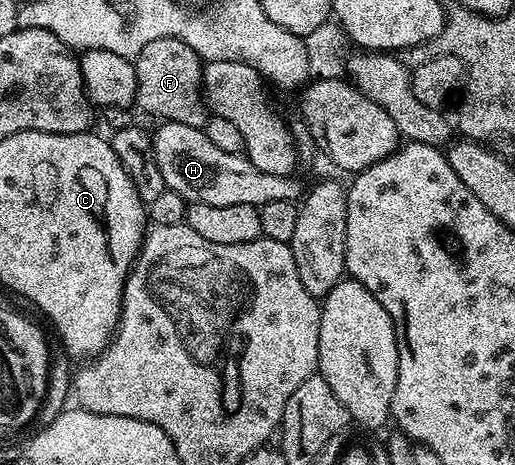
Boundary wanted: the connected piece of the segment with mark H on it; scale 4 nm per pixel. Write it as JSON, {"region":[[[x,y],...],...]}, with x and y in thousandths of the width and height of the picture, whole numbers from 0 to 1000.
{"region":[[[318,260],[293,288],[295,325],[293,344],[303,348],[311,383],[318,387],[318,404],[330,411],[346,411],[357,430],[371,437],[408,437],[408,445],[462,445],[464,441],[507,443],[517,437],[534,437],[538,428],[550,432],[581,434],[586,424],[586,404],[583,406],[581,378],[569,376],[524,376],[517,368],[501,368],[493,351],[474,329],[449,329],[431,325],[431,316],[416,316],[408,308],[402,284],[390,273],[369,273],[361,265],[338,265],[336,260]]]}

